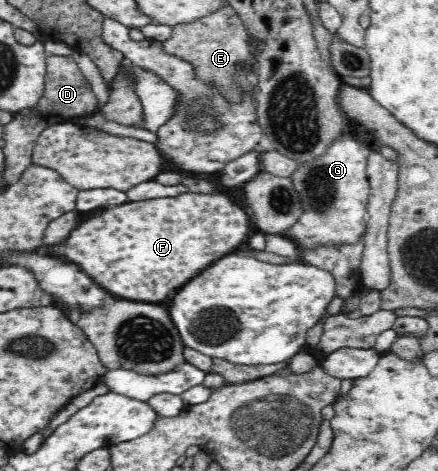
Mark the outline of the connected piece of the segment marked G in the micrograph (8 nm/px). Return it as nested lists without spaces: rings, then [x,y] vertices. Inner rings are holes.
[[[350,131],[336,139],[322,155],[299,163],[291,180],[303,209],[296,223],[287,229],[299,245],[314,249],[318,245],[354,245],[367,230],[367,203],[371,192],[367,180],[367,159],[371,147]]]

